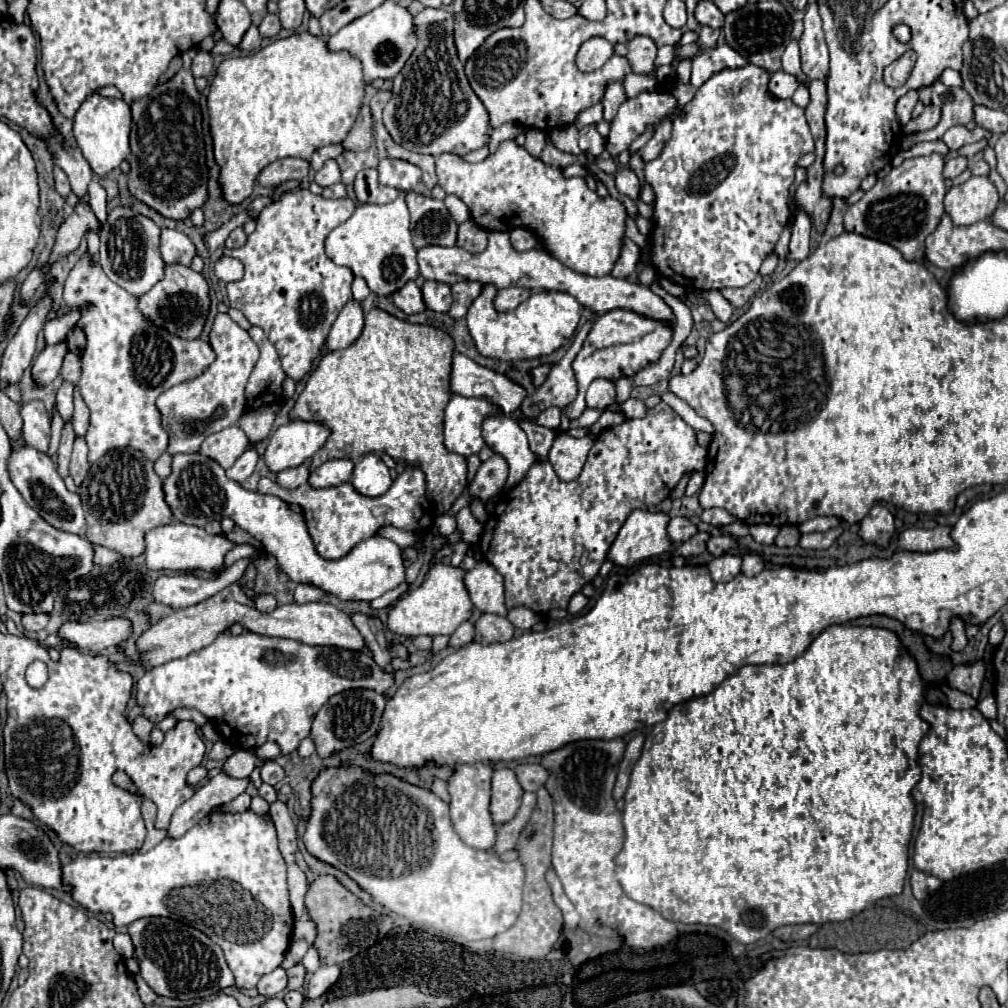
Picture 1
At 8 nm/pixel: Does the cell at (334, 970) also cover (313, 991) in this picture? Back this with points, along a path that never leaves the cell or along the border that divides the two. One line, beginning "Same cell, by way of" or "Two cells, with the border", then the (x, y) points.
Same cell, by way of (321, 982)

